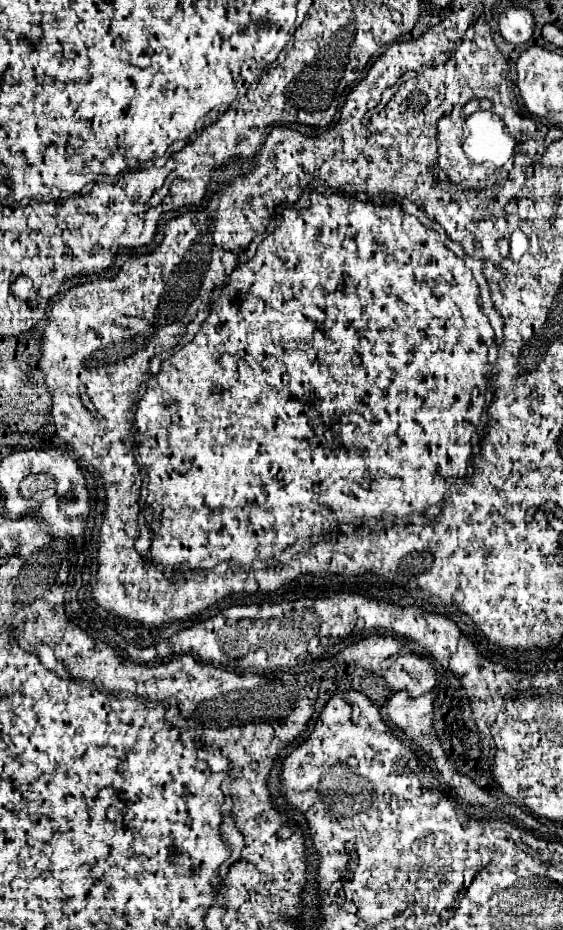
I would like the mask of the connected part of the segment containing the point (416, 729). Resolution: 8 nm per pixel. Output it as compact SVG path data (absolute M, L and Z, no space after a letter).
M396 692L388 702L388 720L396 724L408 738L412 738L416 746L438 760L438 764L448 764L446 752L442 750L432 724L434 696L434 692L428 692L412 698L406 692Z

